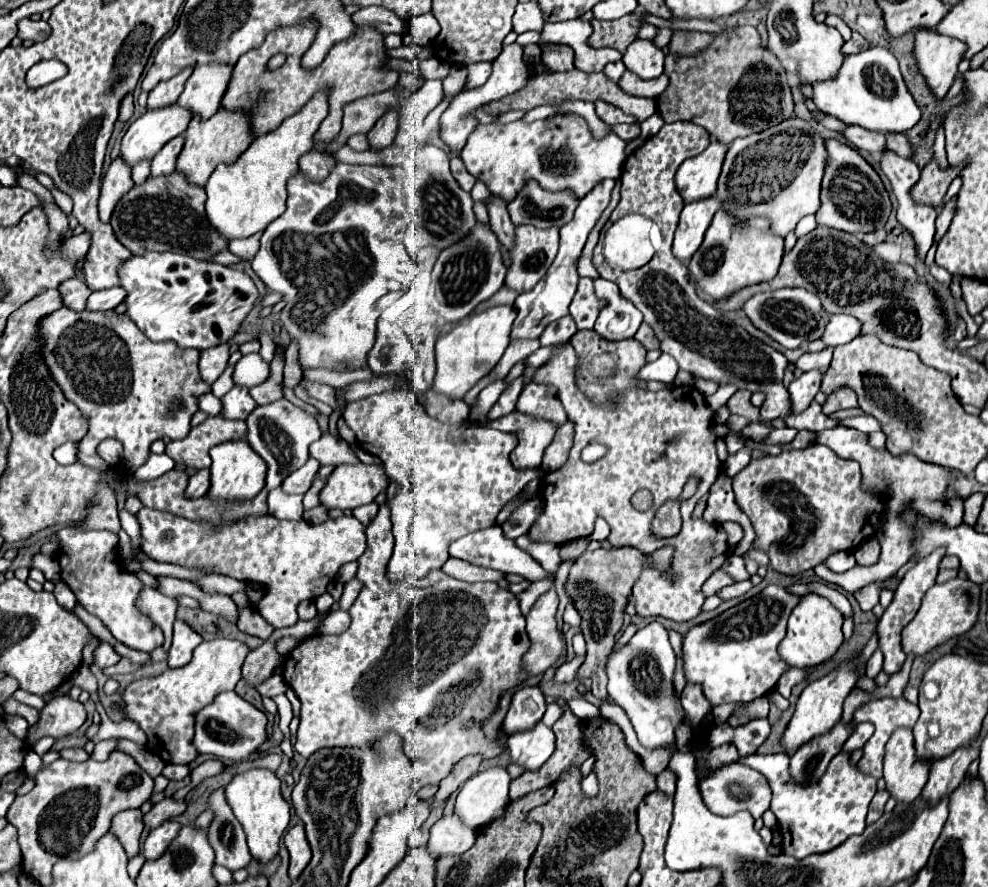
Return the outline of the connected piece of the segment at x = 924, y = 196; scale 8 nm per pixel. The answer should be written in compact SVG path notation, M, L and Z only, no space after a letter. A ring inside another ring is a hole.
M932 160L922 170L920 182L912 188L914 200L922 202L922 204L930 204L930 206L940 206L950 182L960 176L960 168L964 168L964 164L948 166L946 170L942 170L940 164L936 160Z

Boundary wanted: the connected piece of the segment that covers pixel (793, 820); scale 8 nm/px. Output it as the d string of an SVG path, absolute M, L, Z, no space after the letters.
M840 752L828 764L824 776L816 782L796 782L790 776L786 754L752 754L742 760L750 768L762 772L774 792L770 810L776 814L782 832L782 852L798 860L810 854L824 854L840 846L846 838L862 834L866 828L866 812L872 796L876 794L876 778L862 774L858 766L850 762L850 752Z

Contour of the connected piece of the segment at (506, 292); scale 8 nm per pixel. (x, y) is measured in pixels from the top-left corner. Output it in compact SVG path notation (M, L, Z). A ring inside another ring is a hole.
M504 286L500 292L496 292L496 294L494 294L494 298L490 298L488 302L482 302L478 308L490 308L490 306L500 306L500 304L514 304L516 296L518 296L518 292L516 292L516 290L512 290L512 288Z

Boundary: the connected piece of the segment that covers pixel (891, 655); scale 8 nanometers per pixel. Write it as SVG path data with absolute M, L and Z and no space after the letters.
M936 548L936 552L930 552L928 556L924 556L924 560L918 560L914 568L910 568L902 580L902 584L898 586L898 590L894 592L894 600L892 604L884 610L880 622L878 622L878 634L880 634L880 650L884 652L884 672L888 674L896 674L904 660L906 660L906 654L902 650L902 644L900 644L900 632L904 630L904 626L916 616L918 608L920 608L920 602L924 598L924 594L928 592L930 586L936 584L936 574L938 574L938 564L942 560L946 552L940 552L940 548Z

